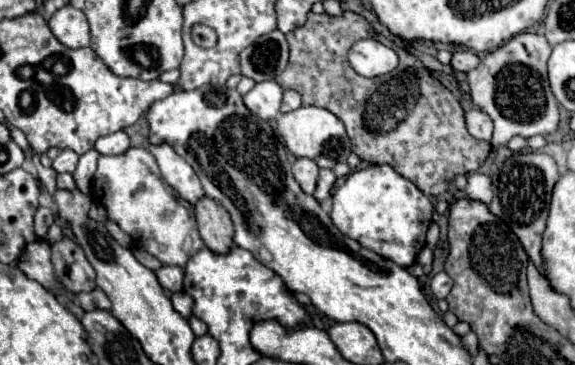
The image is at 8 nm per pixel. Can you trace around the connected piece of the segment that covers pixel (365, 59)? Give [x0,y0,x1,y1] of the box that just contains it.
[348,42,398,78]

